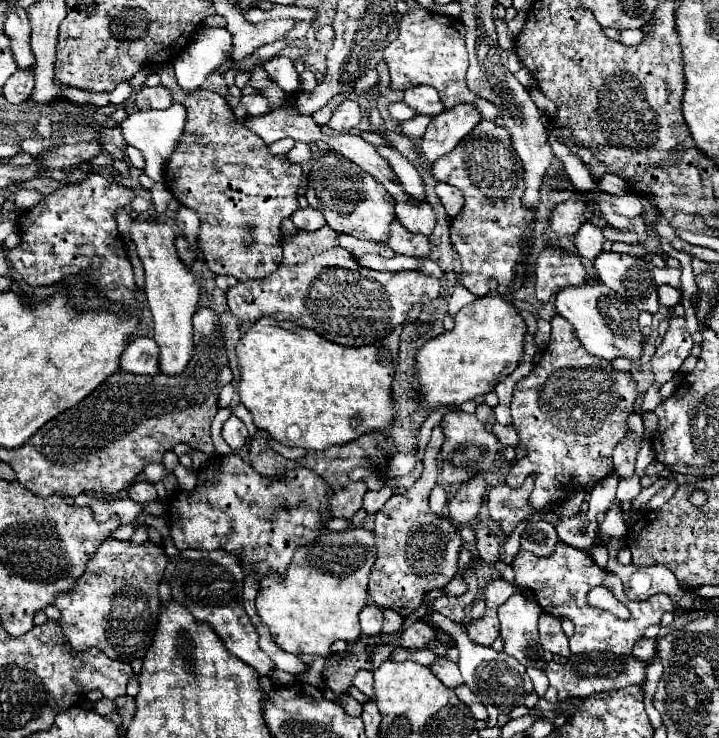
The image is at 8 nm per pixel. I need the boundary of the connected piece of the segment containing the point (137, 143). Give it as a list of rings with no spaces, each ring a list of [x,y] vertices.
[[[178,102],[166,110],[146,110],[146,112],[136,110],[122,122],[122,132],[126,142],[144,154],[146,158],[144,174],[150,176],[154,182],[164,180],[162,174],[164,174],[166,158],[170,158],[170,154],[174,152],[174,146],[178,146],[178,138],[182,138],[184,124],[186,124],[186,108]]]

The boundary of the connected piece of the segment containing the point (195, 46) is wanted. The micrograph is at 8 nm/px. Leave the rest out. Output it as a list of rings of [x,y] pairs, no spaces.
[[[200,26],[186,50],[174,60],[178,86],[182,86],[184,92],[198,90],[210,72],[230,62],[232,48],[228,28]]]

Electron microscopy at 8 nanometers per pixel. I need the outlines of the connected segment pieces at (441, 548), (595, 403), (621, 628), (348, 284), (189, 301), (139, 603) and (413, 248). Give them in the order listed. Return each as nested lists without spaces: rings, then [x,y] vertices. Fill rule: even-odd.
[[[442,426],[432,428],[432,438],[424,454],[424,472],[420,480],[408,488],[406,494],[394,494],[380,512],[376,512],[374,538],[376,538],[376,562],[370,572],[370,596],[380,608],[391,608],[408,616],[418,610],[422,596],[434,588],[442,588],[456,574],[458,552],[462,540],[458,528],[448,518],[440,518],[430,512],[428,496],[436,486],[436,456],[444,442]]]
[[[554,316],[550,320],[552,334],[550,342],[542,352],[540,362],[532,372],[514,386],[512,396],[512,426],[518,432],[518,446],[526,450],[524,458],[518,458],[506,476],[510,488],[520,488],[528,474],[536,474],[536,486],[530,494],[532,510],[548,510],[554,502],[564,500],[570,492],[582,490],[590,492],[600,478],[606,478],[612,472],[612,450],[626,436],[624,420],[634,410],[634,400],[638,396],[636,382],[630,372],[618,372],[610,362],[594,358],[584,350],[584,346],[574,338],[572,326],[562,318]]]
[[[558,544],[556,552],[548,558],[538,558],[536,554],[530,554],[526,550],[520,550],[512,562],[514,574],[516,574],[516,584],[530,588],[534,592],[534,598],[538,600],[538,604],[542,606],[542,610],[546,614],[558,616],[558,618],[570,618],[576,626],[574,636],[570,638],[570,650],[574,654],[582,654],[582,652],[592,652],[592,650],[600,650],[600,652],[612,652],[612,654],[632,654],[632,648],[638,640],[644,638],[644,630],[650,624],[660,624],[660,618],[664,612],[674,612],[672,602],[666,594],[656,594],[644,602],[632,602],[624,596],[622,590],[622,582],[620,578],[616,578],[614,574],[610,574],[608,570],[600,568],[588,552],[566,546],[566,544]],[[594,586],[606,586],[610,588],[616,598],[628,606],[630,610],[630,620],[620,620],[616,616],[612,616],[610,612],[598,610],[598,608],[590,608],[586,604],[586,594],[594,588]]]
[[[322,226],[322,230],[316,230],[314,234],[306,230],[296,230],[296,234],[284,234],[282,248],[284,258],[282,266],[278,266],[276,272],[272,272],[264,280],[238,282],[226,292],[230,312],[236,314],[242,322],[256,322],[262,316],[270,316],[278,320],[290,320],[302,328],[316,330],[318,334],[336,344],[364,346],[388,336],[396,326],[406,322],[406,316],[414,304],[426,304],[438,298],[440,292],[440,280],[422,272],[376,272],[360,266],[352,254],[338,246],[338,234],[336,230],[330,230],[330,226]]]
[[[134,222],[130,228],[130,236],[136,244],[146,272],[146,298],[154,318],[154,340],[160,348],[160,374],[182,374],[194,352],[192,316],[200,300],[200,280],[178,258],[174,248],[176,234],[172,232],[172,228],[154,222]]]
[[[130,540],[102,542],[94,558],[86,564],[86,570],[70,594],[58,594],[56,608],[60,610],[60,626],[64,638],[74,650],[100,648],[112,660],[132,662],[134,658],[144,658],[146,650],[152,646],[154,628],[158,626],[160,614],[160,594],[158,584],[168,558],[162,546],[152,542],[134,544]]]
[[[398,220],[390,224],[388,246],[396,254],[404,254],[404,256],[430,256],[428,237],[422,234],[410,234]]]

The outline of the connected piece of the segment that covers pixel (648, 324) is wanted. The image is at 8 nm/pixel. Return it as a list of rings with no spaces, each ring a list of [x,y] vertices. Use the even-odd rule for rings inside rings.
[[[640,312],[640,318],[638,318],[639,328],[642,330],[642,334],[648,338],[652,328],[654,328],[654,316],[650,312]]]

